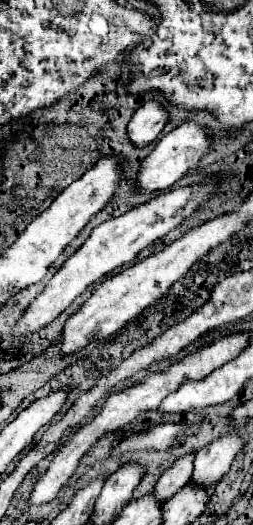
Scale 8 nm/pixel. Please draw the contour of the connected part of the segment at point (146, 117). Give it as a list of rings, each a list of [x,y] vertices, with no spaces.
[[[153,100],[143,102],[127,126],[129,142],[135,148],[149,146],[151,142],[157,140],[165,122],[167,122],[167,112],[161,108],[159,102],[153,102]]]

